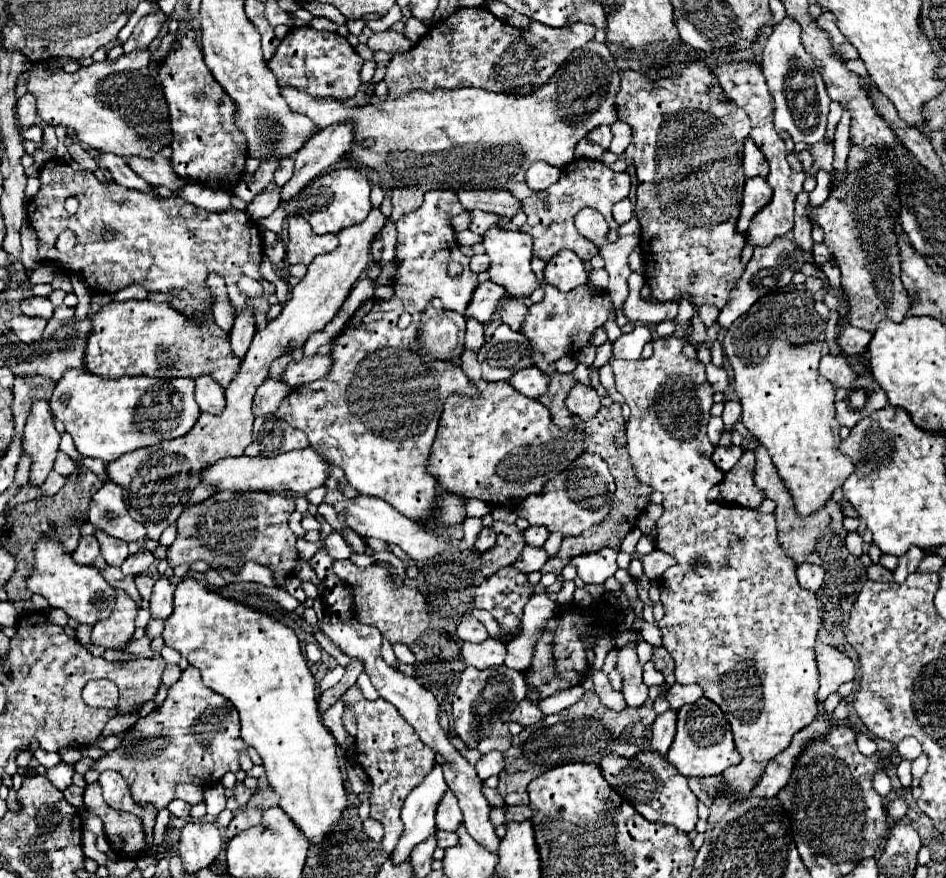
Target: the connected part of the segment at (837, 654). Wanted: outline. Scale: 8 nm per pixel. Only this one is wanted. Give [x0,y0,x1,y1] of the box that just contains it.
[815,643,855,701]

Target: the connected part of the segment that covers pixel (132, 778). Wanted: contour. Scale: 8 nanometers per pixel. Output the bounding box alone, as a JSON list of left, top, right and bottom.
[93,665,261,811]

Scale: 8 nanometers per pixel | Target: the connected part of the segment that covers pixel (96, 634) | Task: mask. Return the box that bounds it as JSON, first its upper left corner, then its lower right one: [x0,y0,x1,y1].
[91,589,137,649]

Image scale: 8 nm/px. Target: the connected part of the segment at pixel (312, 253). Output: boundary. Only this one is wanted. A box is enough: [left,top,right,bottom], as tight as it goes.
[287,215,337,265]

